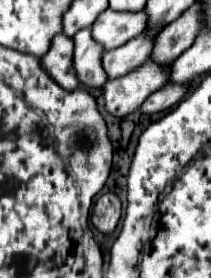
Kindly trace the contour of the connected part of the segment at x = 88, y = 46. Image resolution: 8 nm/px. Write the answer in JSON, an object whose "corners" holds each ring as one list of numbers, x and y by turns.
{"corners":[[90,29,78,31,74,37,74,71,78,75,78,81,86,87,100,89,108,79,102,69,102,47,92,39]]}

